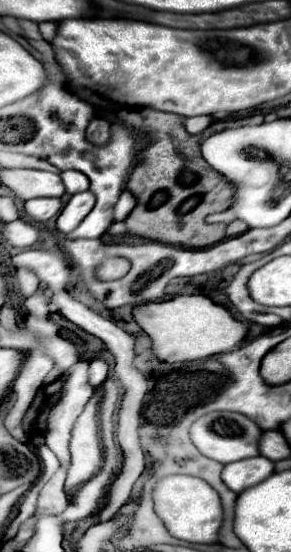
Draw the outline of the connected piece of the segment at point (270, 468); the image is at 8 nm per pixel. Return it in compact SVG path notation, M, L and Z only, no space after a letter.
M258 455L258 457L224 465L222 481L226 483L228 489L238 493L238 491L244 491L246 487L252 487L254 483L260 483L262 479L266 479L266 475L272 475L272 473L274 473L274 463Z

